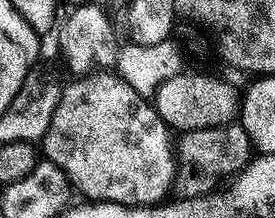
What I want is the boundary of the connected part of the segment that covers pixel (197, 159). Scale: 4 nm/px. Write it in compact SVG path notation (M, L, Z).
M239 124L185 130L178 138L175 189L180 198L201 198L207 194L215 194L225 183L243 173L253 158L254 147L250 136Z

